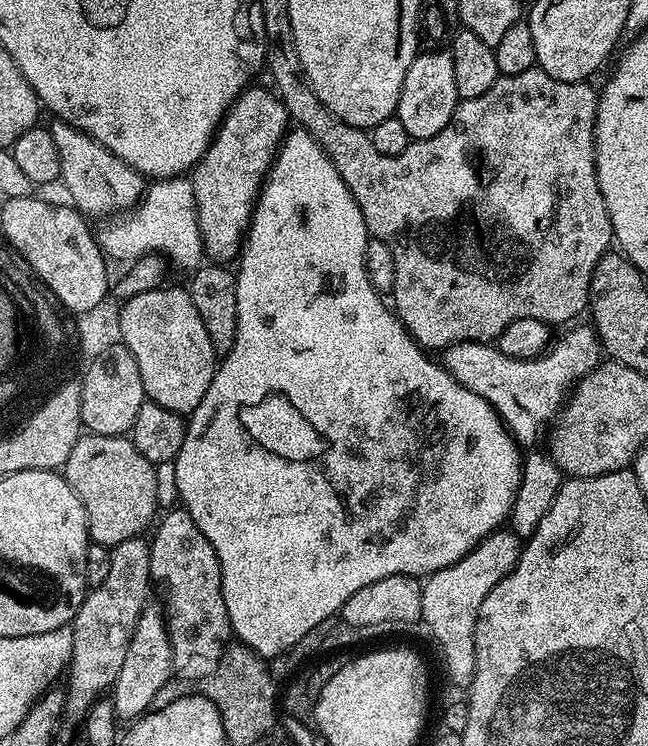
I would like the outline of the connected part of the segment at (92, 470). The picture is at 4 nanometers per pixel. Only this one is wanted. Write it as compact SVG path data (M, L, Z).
M81 435L80 441L74 446L74 450L70 450L70 458L64 464L62 475L67 480L68 485L76 491L78 498L82 502L82 506L86 510L88 535L91 543L104 544L106 547L113 549L117 544L126 542L130 538L144 536L153 527L154 521L158 516L158 505L156 503L156 465L148 461L133 446L131 439L127 435Z

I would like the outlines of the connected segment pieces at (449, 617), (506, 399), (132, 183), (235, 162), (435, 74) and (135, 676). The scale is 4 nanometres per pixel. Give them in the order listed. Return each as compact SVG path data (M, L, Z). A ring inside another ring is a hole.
M511 530L494 531L474 550L470 550L470 554L466 554L461 560L454 562L454 566L446 566L442 570L433 572L423 581L420 614L423 623L428 623L428 628L432 631L432 636L436 639L441 654L444 655L444 668L448 671L449 678L456 684L471 685L476 673L476 619L478 618L478 610L482 606L486 594L490 594L490 590L494 590L494 586L498 586L498 582L502 582L502 578L506 578L506 574L510 574L510 570L514 570L520 557L521 547L521 537L517 536L515 532Z
M588 322L579 324L572 326L577 328L564 330L569 332L561 336L559 333L551 341L550 347L533 360L510 358L488 342L463 340L443 349L442 363L458 383L466 386L466 390L490 402L517 444L536 446L540 439L540 443L545 439L550 425L559 417L560 409L564 407L574 386L602 362L602 345L595 327Z
M53 119L51 123L50 131L54 138L54 146L58 149L60 180L68 191L67 199L71 201L77 212L93 218L92 216L100 216L103 212L116 214L121 210L131 210L140 203L146 180L138 170L122 162L122 158L110 154L106 146L102 146L85 132L70 126L65 120Z
M256 87L245 88L242 95L232 104L220 124L220 129L216 131L216 137L210 142L206 154L190 173L204 251L216 262L228 262L224 260L230 259L232 255L233 259L241 251L248 231L248 222L252 218L252 210L256 207L256 197L260 195L264 179L272 169L280 143L290 131L289 114L275 91L267 87L266 89Z
M448 50L421 51L410 62L406 79L402 82L402 94L398 98L396 116L406 126L406 134L412 140L425 140L438 134L450 122L461 98L458 86L454 86L454 58Z
M149 603L138 618L138 626L126 650L122 670L118 670L118 678L110 689L114 710L117 717L124 722L139 720L145 712L149 711L155 694L174 676L171 638L168 636L168 623L165 620L166 612L159 603L157 604Z

